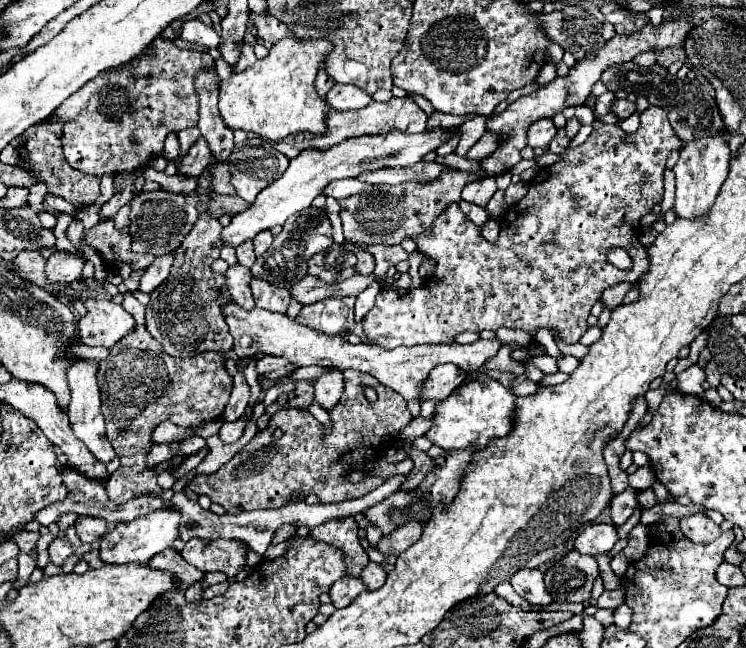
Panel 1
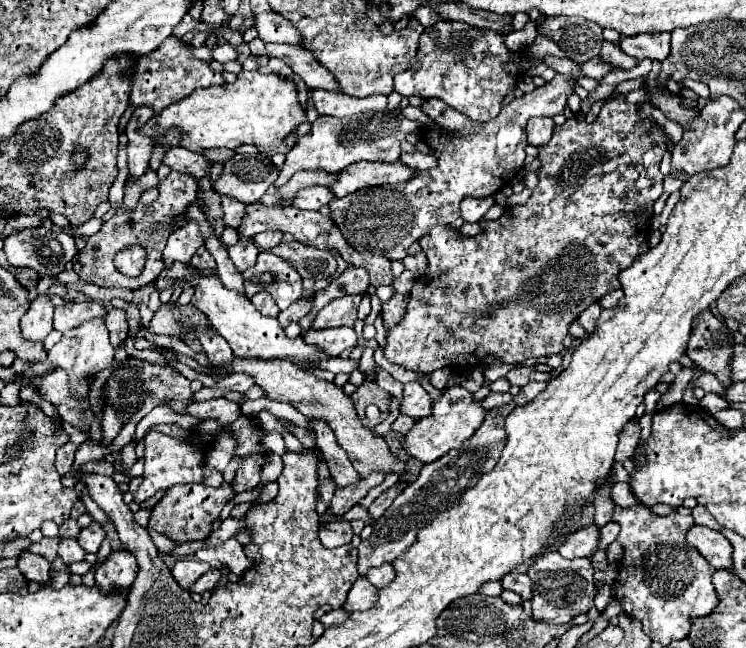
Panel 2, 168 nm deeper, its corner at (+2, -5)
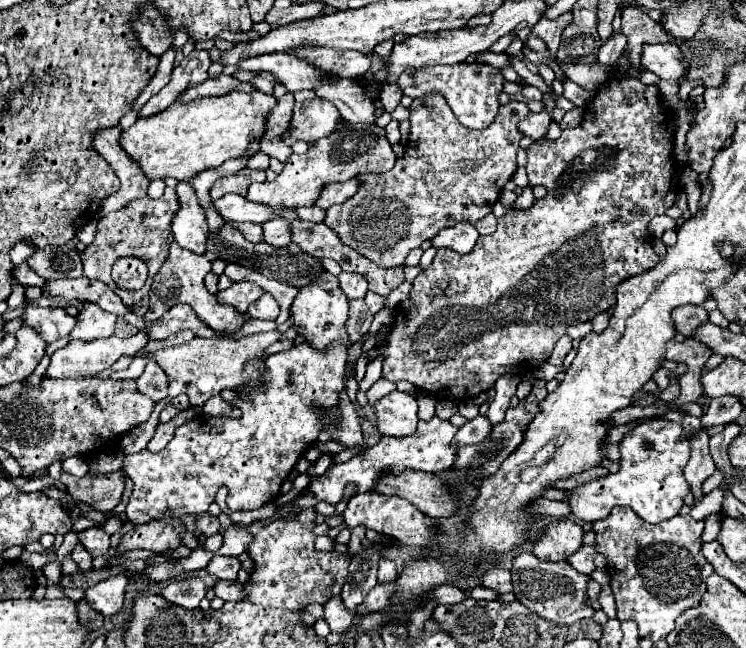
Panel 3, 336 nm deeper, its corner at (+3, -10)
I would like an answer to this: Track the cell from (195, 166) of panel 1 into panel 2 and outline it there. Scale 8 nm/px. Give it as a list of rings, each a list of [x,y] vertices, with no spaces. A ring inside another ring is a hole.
[[[172,172],[168,174],[168,178],[160,180],[158,184],[158,190],[160,190],[160,196],[152,202],[152,204],[138,204],[134,210],[128,210],[126,206],[120,206],[116,210],[116,216],[108,222],[102,224],[100,232],[96,232],[94,236],[88,238],[86,246],[84,246],[84,254],[80,252],[78,254],[78,262],[82,266],[80,270],[80,278],[88,280],[90,284],[96,284],[96,286],[106,286],[106,288],[130,288],[130,290],[136,290],[140,286],[146,286],[150,282],[154,282],[154,278],[162,272],[164,268],[164,260],[162,260],[162,250],[166,246],[166,234],[170,234],[174,228],[172,228],[172,222],[180,216],[180,214],[186,214],[188,206],[196,202],[196,180],[188,174],[180,174],[180,172]],[[130,244],[140,244],[142,248],[146,248],[148,252],[148,260],[146,260],[146,266],[142,270],[142,274],[138,278],[126,278],[124,274],[120,274],[116,268],[114,268],[114,256],[118,250],[130,246]]]

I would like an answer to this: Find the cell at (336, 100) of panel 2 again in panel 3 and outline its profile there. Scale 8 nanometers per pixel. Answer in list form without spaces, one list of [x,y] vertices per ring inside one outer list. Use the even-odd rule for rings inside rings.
[[[295,91],[295,111],[283,139],[287,145],[293,145],[299,139],[315,143],[315,139],[331,135],[339,121],[341,115],[335,111],[333,103],[327,103],[321,97],[311,99],[311,91]]]

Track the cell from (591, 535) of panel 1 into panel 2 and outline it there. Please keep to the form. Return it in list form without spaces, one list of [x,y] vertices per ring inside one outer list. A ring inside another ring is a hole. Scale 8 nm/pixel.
[[[594,524],[592,526],[584,526],[584,528],[572,532],[558,546],[558,554],[562,554],[562,558],[592,556],[596,552],[596,546],[598,546],[598,536],[600,536],[600,530]]]

